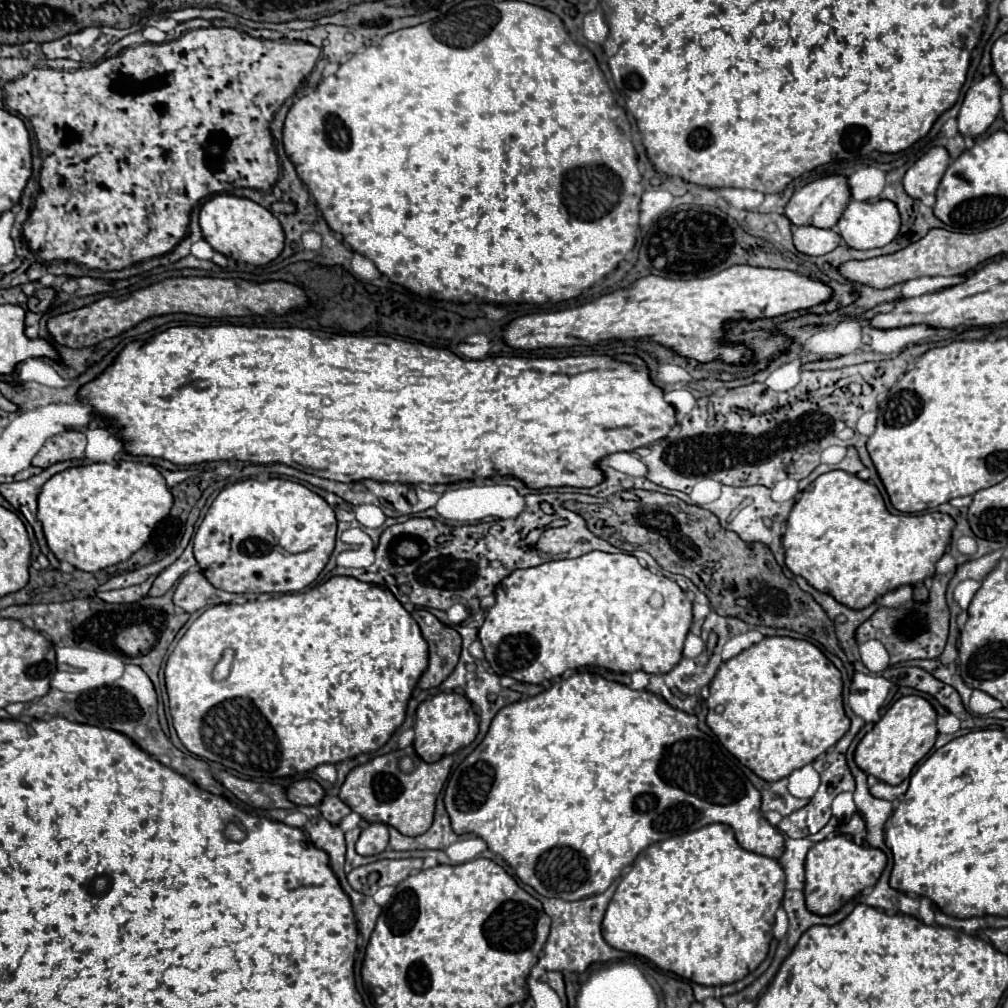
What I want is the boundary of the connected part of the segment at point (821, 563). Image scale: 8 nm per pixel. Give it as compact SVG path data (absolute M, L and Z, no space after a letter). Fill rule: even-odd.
M830 471L810 483L790 511L786 535L782 539L786 549L786 567L794 575L804 577L820 593L828 593L838 603L858 611L888 591L894 591L902 585L916 585L928 577L934 577L936 563L946 553L954 525L956 523L950 515L938 511L926 515L888 513L880 491L872 483L862 481L846 471Z

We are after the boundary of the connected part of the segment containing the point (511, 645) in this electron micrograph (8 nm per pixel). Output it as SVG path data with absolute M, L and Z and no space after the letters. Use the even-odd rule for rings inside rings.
M592 551L592 553L586 553L578 559L560 559L560 561L542 563L538 567L530 567L530 569L518 569L510 577L506 577L496 587L496 605L488 611L488 615L484 619L484 625L478 631L478 639L484 647L486 661L490 663L490 669L494 673L500 675L500 677L508 675L508 677L512 677L516 681L522 681L522 683L542 683L544 679L554 679L554 677L560 677L568 669L576 671L580 667L602 667L602 669L616 671L616 673L646 671L650 675L664 675L664 673L672 671L678 665L678 661L682 659L682 645L684 645L684 639L686 639L686 631L690 631L690 625L692 625L692 603L684 597L684 591L678 587L678 583L670 581L668 577L650 573L632 555Z

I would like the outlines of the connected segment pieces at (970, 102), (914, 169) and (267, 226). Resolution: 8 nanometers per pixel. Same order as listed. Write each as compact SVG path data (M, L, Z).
M988 75L974 83L962 101L958 113L958 131L972 139L984 135L1000 113L1000 95L1002 85L996 75Z
M944 147L930 149L920 157L904 175L904 191L912 199L922 199L924 195L934 195L938 183L942 181L942 171L950 165L950 155Z
M214 195L200 209L200 227L204 239L214 251L226 255L228 259L250 263L256 267L268 265L284 249L284 231L278 219L262 205L234 195Z

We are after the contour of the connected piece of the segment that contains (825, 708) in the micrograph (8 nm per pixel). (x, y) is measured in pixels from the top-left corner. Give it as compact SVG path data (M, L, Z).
M764 637L760 643L752 645L740 655L724 661L710 683L710 697L706 699L706 705L706 723L720 739L720 743L742 765L770 783L784 779L798 767L812 763L850 727L850 719L846 717L842 701L840 671L816 645L792 637Z

